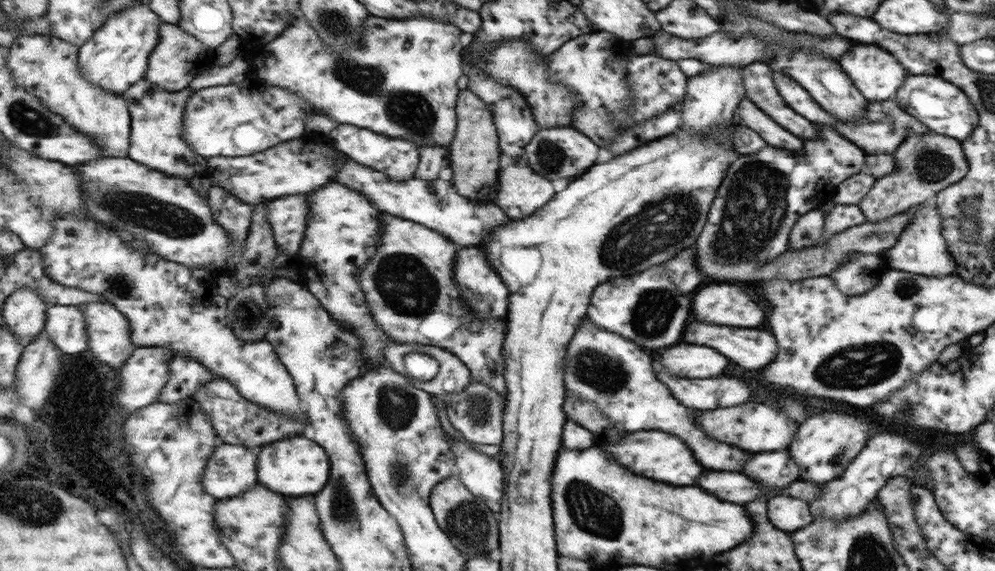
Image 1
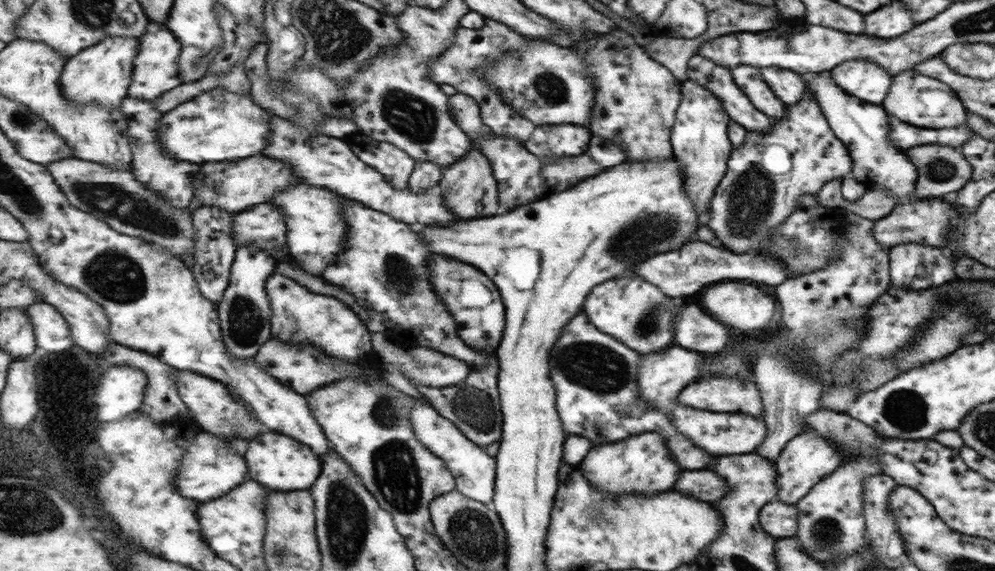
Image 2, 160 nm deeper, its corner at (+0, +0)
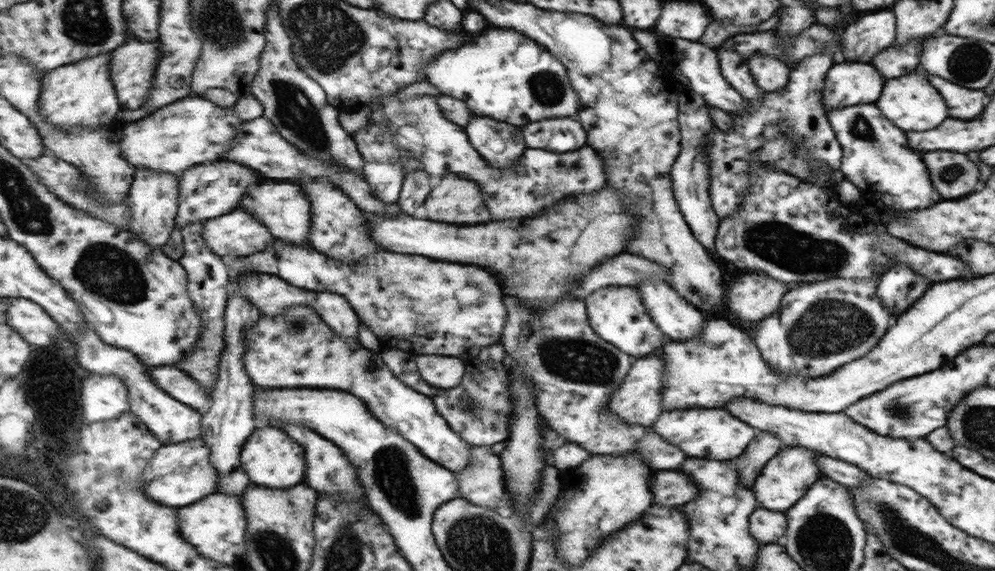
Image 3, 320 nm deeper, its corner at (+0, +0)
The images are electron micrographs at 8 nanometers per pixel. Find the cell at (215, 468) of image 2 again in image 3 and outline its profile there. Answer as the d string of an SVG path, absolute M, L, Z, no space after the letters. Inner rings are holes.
M201 438L163 445L142 474L146 495L165 506L189 506L217 493L219 477L210 458L210 448Z

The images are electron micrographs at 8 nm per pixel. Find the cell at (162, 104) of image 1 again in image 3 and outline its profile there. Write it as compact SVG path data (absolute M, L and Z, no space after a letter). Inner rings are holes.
M149 170L135 173L134 183L128 195L130 204L130 231L150 244L153 248L161 248L169 242L171 232L175 230L176 218L179 212L180 184L179 174L157 174Z

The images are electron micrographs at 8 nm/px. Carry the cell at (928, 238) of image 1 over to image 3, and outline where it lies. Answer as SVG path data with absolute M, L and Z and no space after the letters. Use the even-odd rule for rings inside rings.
M897 263L883 272L877 281L877 296L882 298L883 307L892 317L897 311L901 312L915 304L931 284L927 279L919 277L918 273L913 274L908 266Z

